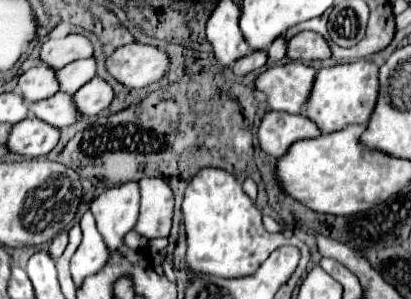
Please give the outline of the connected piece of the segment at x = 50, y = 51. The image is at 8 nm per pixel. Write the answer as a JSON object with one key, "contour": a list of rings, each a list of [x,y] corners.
{"contour":[[[76,33],[60,39],[48,39],[40,51],[42,63],[52,65],[54,69],[62,69],[70,61],[84,59],[90,55],[94,55],[92,43],[84,35],[76,35]]]}

